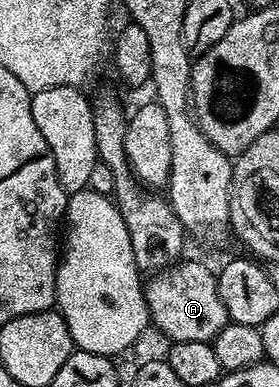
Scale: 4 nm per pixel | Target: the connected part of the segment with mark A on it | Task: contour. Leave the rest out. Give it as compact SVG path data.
M187 261L179 262L177 265L165 270L160 271L149 276L148 282L145 284L146 289L146 304L150 310L151 324L156 328L159 327L164 334L167 335L167 340L179 343L180 341L200 341L201 343L210 343L220 333L220 329L224 329L228 322L227 313L224 305L224 301L221 300L220 293L218 292L218 280L215 272L209 271L202 263L186 263Z

